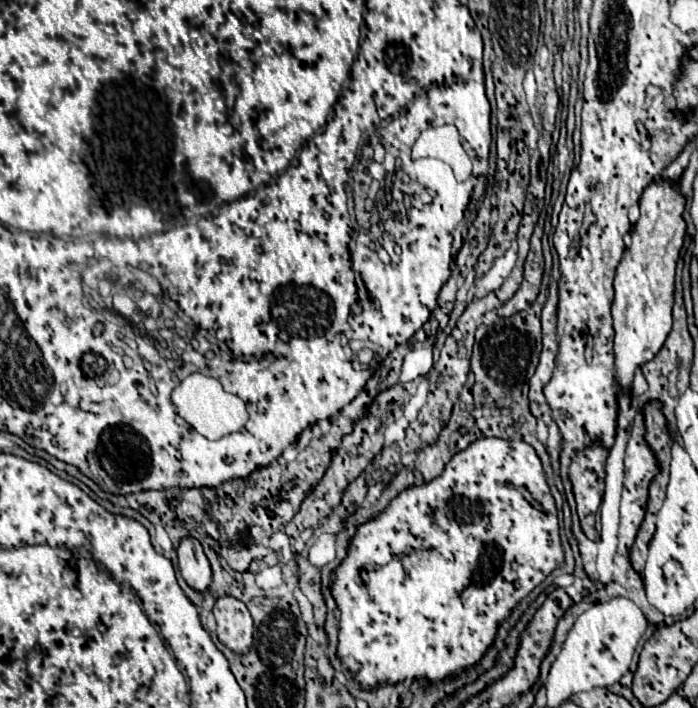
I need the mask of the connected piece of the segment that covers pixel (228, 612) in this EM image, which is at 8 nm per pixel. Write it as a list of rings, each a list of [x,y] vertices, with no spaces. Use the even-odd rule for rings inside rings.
[[[224,596],[216,600],[214,616],[218,622],[218,628],[216,628],[218,640],[236,654],[248,652],[248,648],[252,646],[252,634],[254,634],[252,616],[248,608],[240,600],[232,596]]]

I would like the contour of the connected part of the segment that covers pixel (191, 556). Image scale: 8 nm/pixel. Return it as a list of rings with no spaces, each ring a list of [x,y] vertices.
[[[184,538],[178,546],[178,564],[186,584],[198,592],[208,590],[212,584],[212,570],[208,558],[202,552],[202,546],[194,538]]]

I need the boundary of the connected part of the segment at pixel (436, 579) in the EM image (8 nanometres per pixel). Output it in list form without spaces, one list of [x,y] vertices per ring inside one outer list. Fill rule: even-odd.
[[[502,438],[474,440],[466,450],[452,456],[452,460],[444,468],[444,474],[434,478],[430,484],[406,488],[388,504],[388,508],[378,518],[374,518],[358,528],[358,532],[350,544],[348,558],[334,572],[334,582],[332,582],[332,594],[340,608],[338,656],[340,658],[352,656],[362,664],[362,670],[354,676],[362,684],[362,688],[376,688],[380,682],[396,684],[396,682],[402,682],[408,678],[410,680],[414,680],[414,678],[444,680],[452,674],[458,674],[460,670],[476,664],[484,656],[486,648],[494,642],[496,628],[508,618],[510,610],[526,594],[530,594],[562,562],[564,562],[564,552],[562,552],[562,544],[560,544],[560,536],[558,536],[556,506],[554,506],[554,498],[550,494],[550,488],[546,484],[546,474],[542,470],[540,458],[534,452],[534,448],[522,440],[502,440]]]

